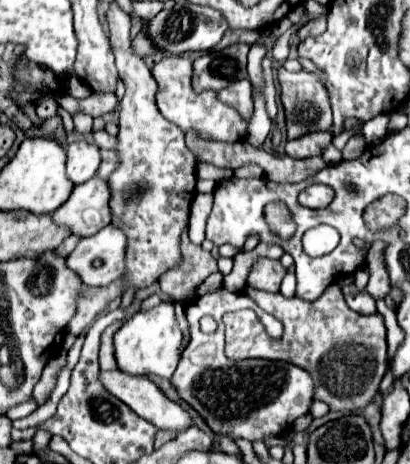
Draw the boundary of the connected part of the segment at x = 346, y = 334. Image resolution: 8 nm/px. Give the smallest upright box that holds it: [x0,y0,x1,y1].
[224,286,388,412]

